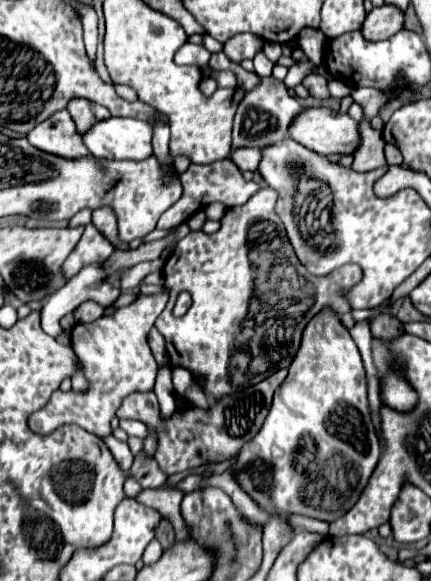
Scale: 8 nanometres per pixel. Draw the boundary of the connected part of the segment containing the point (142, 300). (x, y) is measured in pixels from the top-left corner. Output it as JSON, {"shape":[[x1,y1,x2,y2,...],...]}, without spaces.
{"shape":[[167,287,155,295,139,293,131,305,116,309,112,315,99,317,89,325,75,325,71,333,71,345,85,367,83,371,91,383,91,389,87,393,55,391,51,401,29,417,29,427,35,433,45,435,65,423,77,423,99,437,111,435,111,419,113,413,117,413,123,397,135,391,151,391,155,385,155,357,149,349,147,335,167,301]]}

